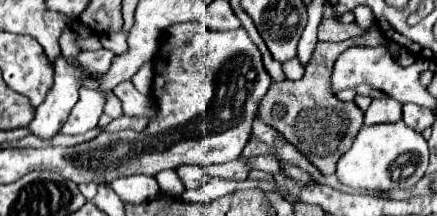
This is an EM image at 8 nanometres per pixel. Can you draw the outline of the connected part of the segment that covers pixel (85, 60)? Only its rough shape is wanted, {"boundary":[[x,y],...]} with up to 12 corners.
{"boundary":[[107,49],[79,53],[77,61],[91,75],[107,73],[115,59]]}

